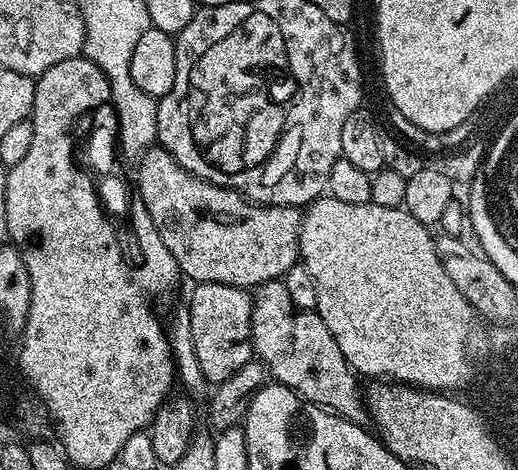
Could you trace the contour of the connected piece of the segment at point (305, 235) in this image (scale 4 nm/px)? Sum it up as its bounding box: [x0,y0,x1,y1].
[298,196,470,392]

